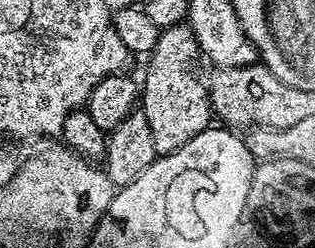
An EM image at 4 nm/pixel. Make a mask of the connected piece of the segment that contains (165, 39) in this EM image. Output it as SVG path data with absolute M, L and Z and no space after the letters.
M190 24L174 25L162 30L155 44L155 49L150 53L147 65L147 74L141 77L141 111L149 122L149 135L153 135L153 147L156 154L166 155L176 153L189 139L201 135L212 124L213 114L208 88L199 82L199 77L194 73L195 57L200 56L199 45Z

